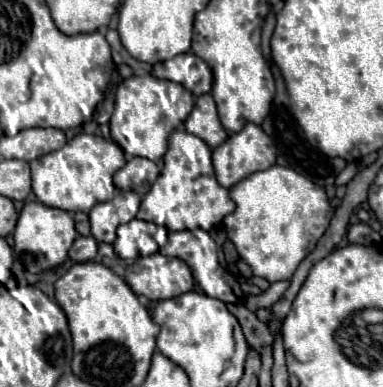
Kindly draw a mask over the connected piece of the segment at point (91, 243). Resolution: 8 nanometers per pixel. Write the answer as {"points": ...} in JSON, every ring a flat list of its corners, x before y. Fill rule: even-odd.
{"points":[[79,235,73,243,73,247,69,249,69,257,73,261,91,261,97,255,97,241,95,237,83,237]]}

